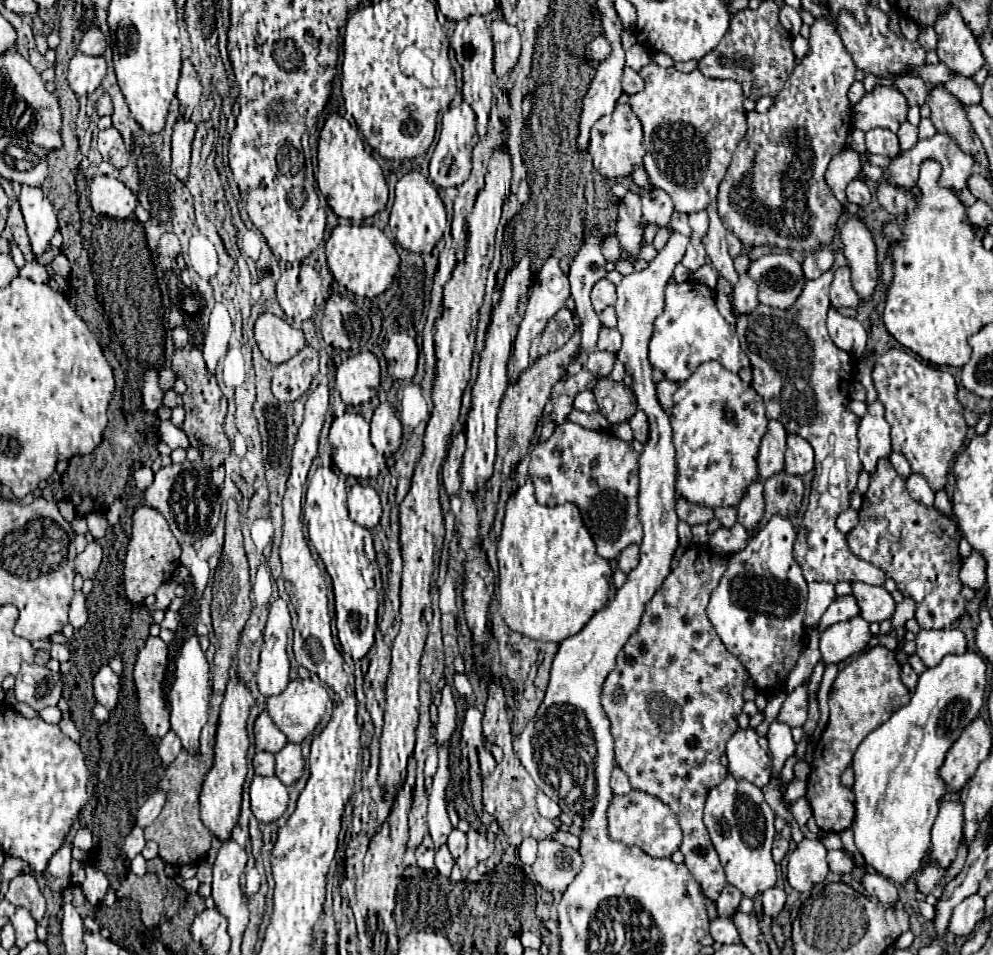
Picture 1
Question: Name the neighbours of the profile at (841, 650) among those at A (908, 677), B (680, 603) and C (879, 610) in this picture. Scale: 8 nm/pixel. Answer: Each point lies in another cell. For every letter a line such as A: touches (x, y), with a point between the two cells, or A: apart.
A: apart
B: apart
C: touches (864, 619)

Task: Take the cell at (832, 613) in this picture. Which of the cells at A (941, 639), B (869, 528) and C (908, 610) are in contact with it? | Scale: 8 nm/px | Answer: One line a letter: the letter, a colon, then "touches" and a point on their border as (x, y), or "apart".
A: apart
B: apart
C: apart

